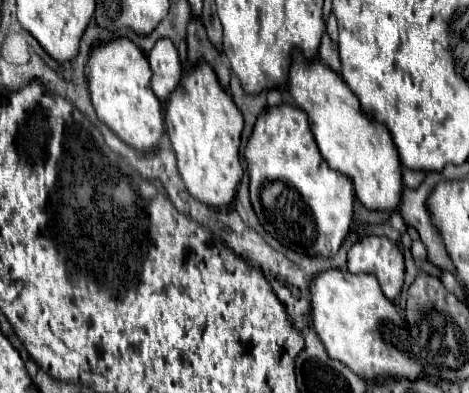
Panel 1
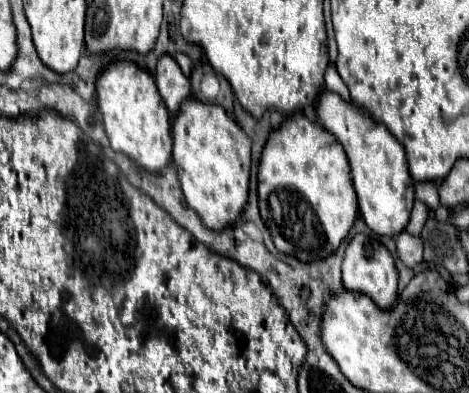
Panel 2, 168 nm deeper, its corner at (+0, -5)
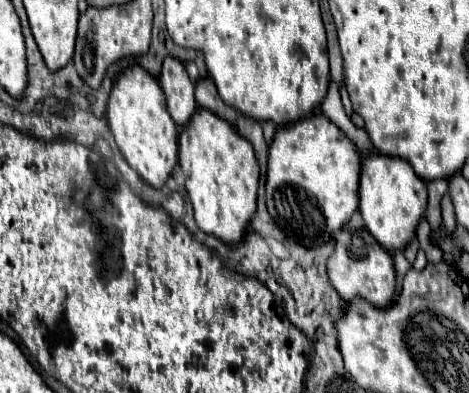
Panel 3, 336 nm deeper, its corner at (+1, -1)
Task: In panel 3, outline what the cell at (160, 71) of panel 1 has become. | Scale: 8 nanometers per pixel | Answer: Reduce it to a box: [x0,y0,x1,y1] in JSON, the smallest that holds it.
[159,57,195,125]

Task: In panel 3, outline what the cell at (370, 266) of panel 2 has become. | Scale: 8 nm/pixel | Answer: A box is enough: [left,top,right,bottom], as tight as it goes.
[327,227,395,307]

